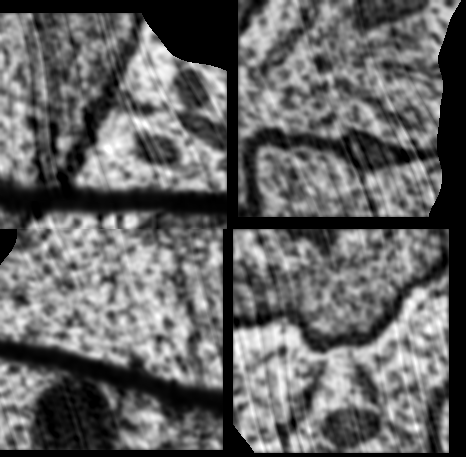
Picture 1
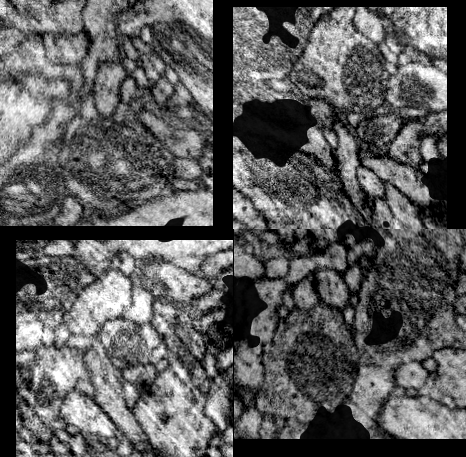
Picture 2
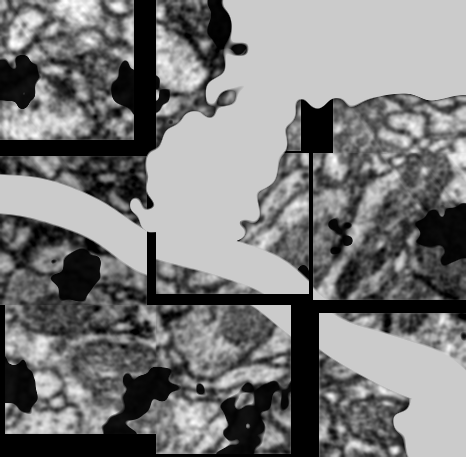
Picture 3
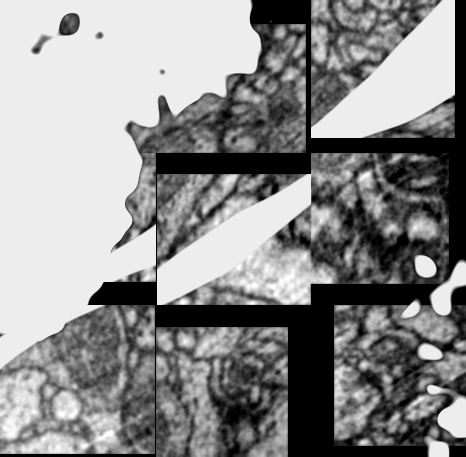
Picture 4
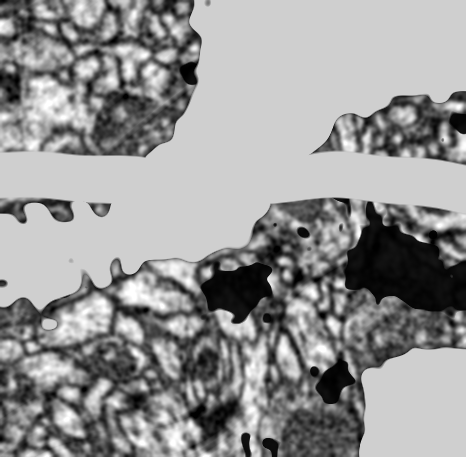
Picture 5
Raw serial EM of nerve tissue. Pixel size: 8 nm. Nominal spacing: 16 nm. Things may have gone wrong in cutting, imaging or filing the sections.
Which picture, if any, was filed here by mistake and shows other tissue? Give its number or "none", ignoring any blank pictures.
1

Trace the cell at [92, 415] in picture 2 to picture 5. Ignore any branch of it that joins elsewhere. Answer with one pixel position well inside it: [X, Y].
[69, 424]

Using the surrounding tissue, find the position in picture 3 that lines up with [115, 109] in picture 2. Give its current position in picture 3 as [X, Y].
[388, 128]

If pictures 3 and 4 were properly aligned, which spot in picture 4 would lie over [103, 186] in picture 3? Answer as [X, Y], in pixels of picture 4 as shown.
[245, 400]

